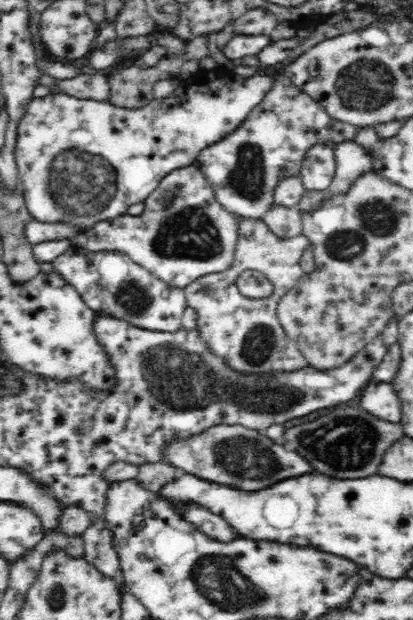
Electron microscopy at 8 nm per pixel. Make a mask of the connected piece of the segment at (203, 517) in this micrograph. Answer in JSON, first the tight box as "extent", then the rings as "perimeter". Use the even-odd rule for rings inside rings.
{"extent":[183,505,236,542],"perimeter":[[[192,505],[183,519],[197,526],[206,536],[220,542],[230,542],[236,538],[233,529],[224,518],[209,512],[203,507]]]}

